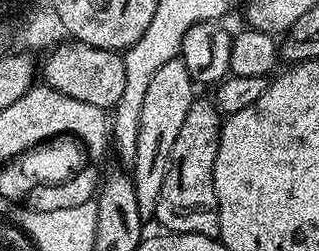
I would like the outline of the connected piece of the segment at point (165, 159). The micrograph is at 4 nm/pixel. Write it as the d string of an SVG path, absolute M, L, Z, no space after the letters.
M176 58L161 66L149 86L146 87L145 100L142 103L140 125L137 126L136 153L129 163L129 177L135 184L137 206L144 218L150 217L157 206L158 194L165 179L170 162L170 151L173 140L184 124L189 108L197 99L196 85L193 83L189 70L182 59Z

